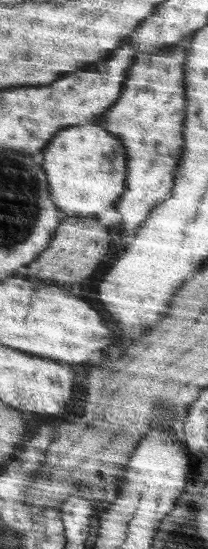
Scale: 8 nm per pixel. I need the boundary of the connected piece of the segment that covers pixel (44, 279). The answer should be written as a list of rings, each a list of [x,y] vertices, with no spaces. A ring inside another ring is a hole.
[[[65,217],[63,226],[58,230],[57,238],[51,242],[51,248],[39,262],[29,265],[27,278],[31,282],[39,282],[45,286],[61,286],[65,290],[71,290],[73,284],[81,284],[87,278],[91,278],[97,270],[97,266],[107,258],[113,244],[113,227],[103,226],[91,217]]]

